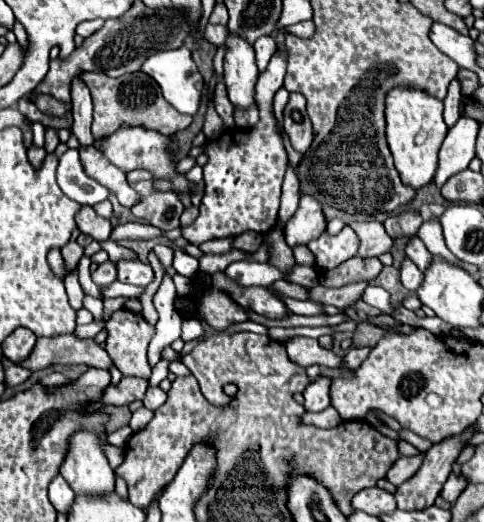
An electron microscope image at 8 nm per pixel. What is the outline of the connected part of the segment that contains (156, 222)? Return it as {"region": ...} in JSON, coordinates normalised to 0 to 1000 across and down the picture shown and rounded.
{"region":[[[310,345],[269,349],[269,356],[285,372],[302,372],[298,387],[289,387],[273,398],[273,410],[281,418],[298,418],[306,429],[331,437],[335,444],[347,444],[347,441],[360,441],[372,433],[372,410],[376,410],[380,395],[364,372],[318,368]]]}

